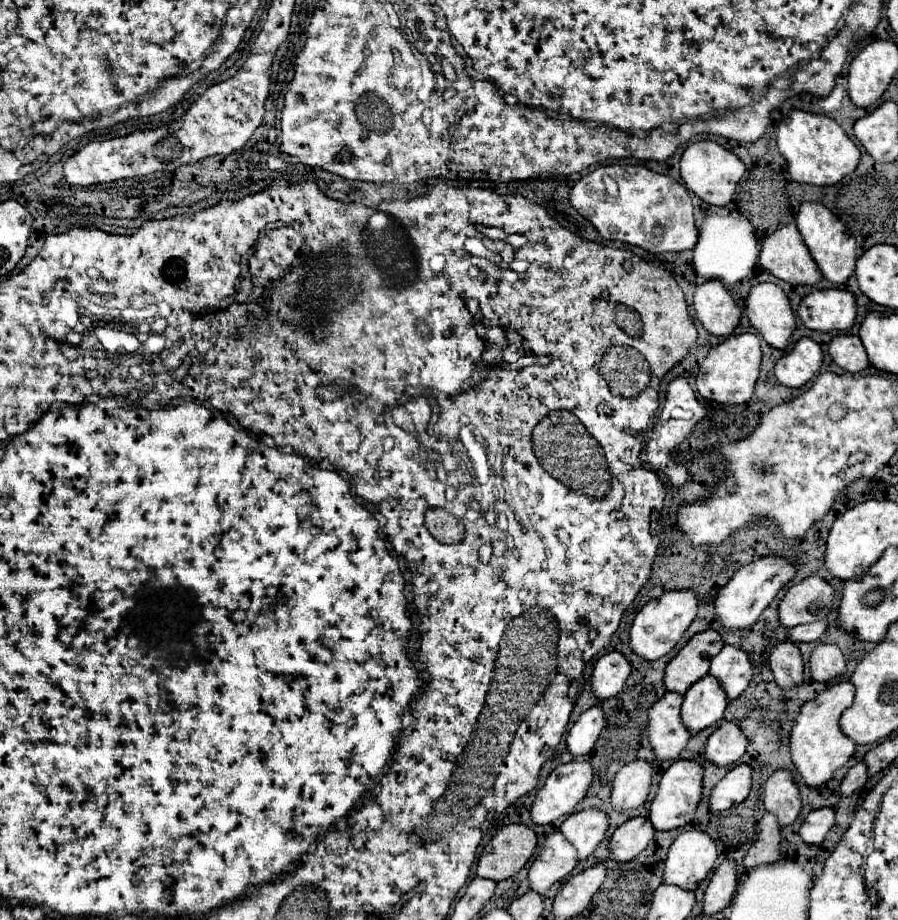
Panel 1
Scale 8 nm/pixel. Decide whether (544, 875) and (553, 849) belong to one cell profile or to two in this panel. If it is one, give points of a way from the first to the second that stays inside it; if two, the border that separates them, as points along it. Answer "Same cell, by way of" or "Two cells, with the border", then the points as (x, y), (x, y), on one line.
Same cell, by way of (554, 861)

